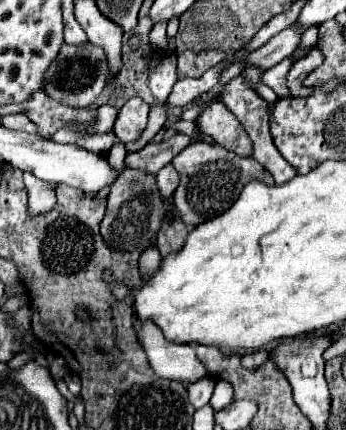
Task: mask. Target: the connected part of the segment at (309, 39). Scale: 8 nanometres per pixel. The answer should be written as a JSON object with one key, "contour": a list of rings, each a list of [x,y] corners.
{"contour":[[[319,28],[305,30],[305,34],[303,34],[303,38],[301,38],[301,44],[299,44],[299,48],[297,48],[297,52],[295,52],[293,56],[295,56],[295,58],[301,58],[301,56],[317,42],[317,34],[319,34]]]}

